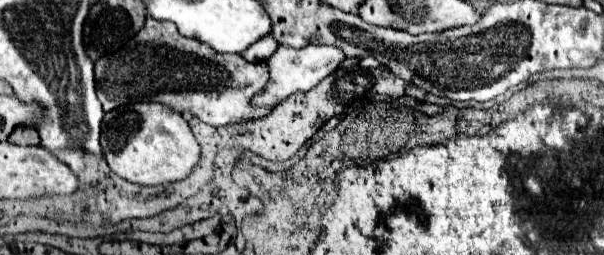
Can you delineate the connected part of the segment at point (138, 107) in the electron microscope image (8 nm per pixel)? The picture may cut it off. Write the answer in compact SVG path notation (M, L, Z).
M130 103L104 115L102 151L110 169L138 185L168 185L186 179L200 161L200 145L180 113L158 103Z

